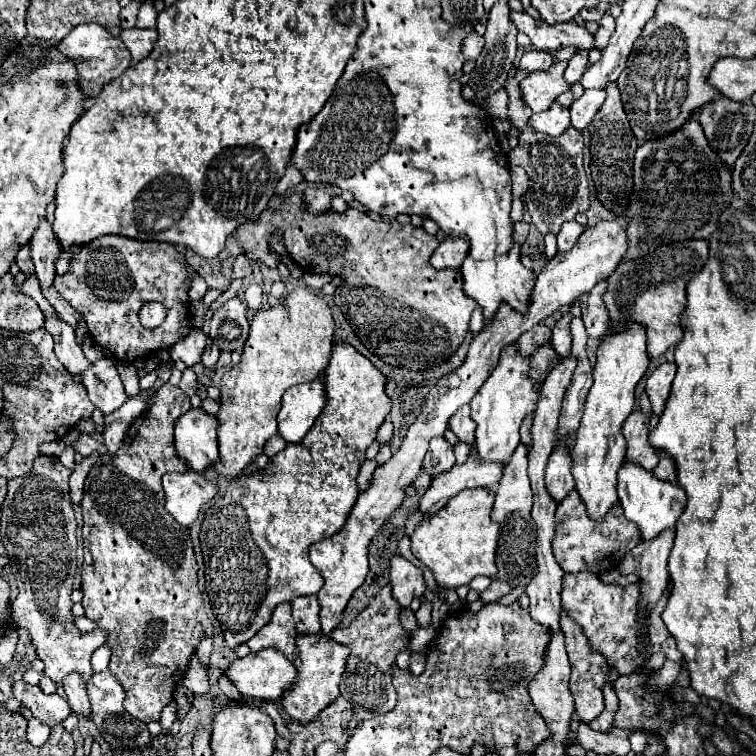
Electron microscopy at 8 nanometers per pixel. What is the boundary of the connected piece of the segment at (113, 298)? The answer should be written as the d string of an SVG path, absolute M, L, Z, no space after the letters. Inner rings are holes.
M119 235L99 237L73 255L69 273L55 277L55 289L85 317L95 343L125 363L173 347L191 333L187 295L191 275L185 265L185 255L167 243L135 241ZM149 301L159 301L167 309L165 321L155 329L145 329L139 323L139 309Z

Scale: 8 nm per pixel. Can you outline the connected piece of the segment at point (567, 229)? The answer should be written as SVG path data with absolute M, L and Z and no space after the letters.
M567 221L567 223L563 223L563 227L561 227L559 235L557 235L557 247L559 247L559 251L561 251L561 253L571 251L583 231L585 231L585 227L579 225L577 221Z

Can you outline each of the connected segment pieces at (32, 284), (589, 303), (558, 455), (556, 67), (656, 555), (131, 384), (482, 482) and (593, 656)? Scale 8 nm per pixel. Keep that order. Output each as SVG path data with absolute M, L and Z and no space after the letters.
M35 273L31 275L31 277L27 278L27 281L23 283L23 291L29 295L29 297L33 297L35 301L37 301L37 305L45 311L45 315L49 317L49 315L57 315L55 311L53 311L53 307L45 301L45 297L41 295L41 289L39 289L39 285L37 285L37 277Z
M601 281L589 293L585 293L585 295L579 297L581 313L583 313L581 317L585 321L589 337L603 337L607 333L609 315L607 315L607 309L603 305L603 293L605 293L605 289L607 289L607 283Z
M561 443L555 447L555 451L549 457L549 463L545 467L545 485L549 495L561 503L567 493L575 487L573 475L571 475L571 457L569 457L569 447Z
M555 61L547 71L529 73L521 81L525 105L529 105L535 113L549 109L551 103L557 99L557 95L569 89L563 77L565 69L567 69L567 61Z
M675 529L663 531L659 539L651 539L651 543L639 543L619 563L619 573L627 575L635 573L641 577L641 605L639 611L651 609L659 597L663 595L669 583L669 569L667 559L673 549Z
M119 364L117 370L124 385L126 394L133 397L140 392L139 377L136 368L131 364Z
M469 457L465 463L455 465L449 473L439 475L419 501L419 511L437 513L447 505L447 499L463 489L495 487L503 475L505 465L483 463L477 457Z
M561 609L561 631L565 635L565 647L567 647L567 655L569 655L569 663L571 663L571 693L575 699L575 709L581 721L589 723L593 721L601 711L603 711L603 683L607 679L607 661L599 651L593 651L589 647L587 637L583 635L583 627L579 627L579 623L575 623L567 611Z

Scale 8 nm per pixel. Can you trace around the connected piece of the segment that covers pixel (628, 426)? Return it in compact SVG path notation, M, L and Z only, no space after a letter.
M633 411L623 423L623 435L627 439L627 461L635 461L647 471L653 471L659 461L659 455L649 445L647 421L649 417L643 411Z

